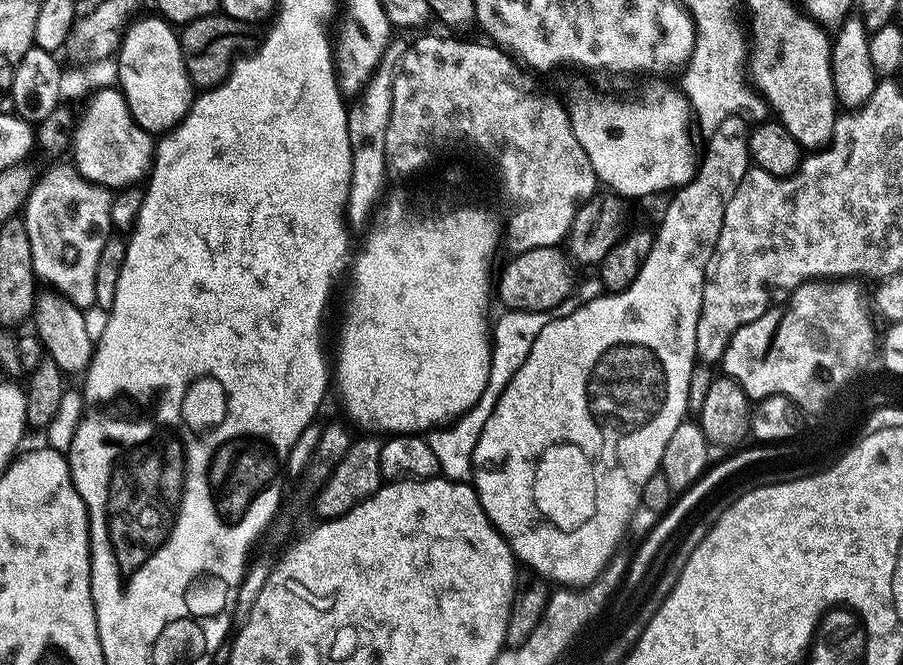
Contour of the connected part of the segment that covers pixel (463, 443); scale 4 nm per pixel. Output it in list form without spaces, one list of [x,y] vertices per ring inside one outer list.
[[[511,310],[503,313],[505,316],[500,321],[495,321],[494,327],[490,332],[490,343],[492,346],[492,361],[490,362],[490,374],[486,382],[486,388],[482,390],[482,396],[478,402],[468,412],[456,417],[447,426],[433,431],[427,437],[430,450],[434,458],[438,458],[440,472],[449,480],[467,481],[472,475],[472,455],[474,446],[482,434],[482,426],[486,426],[486,418],[494,410],[502,390],[514,378],[518,366],[526,362],[526,354],[530,354],[530,346],[534,346],[534,338],[542,334],[542,326],[546,326],[550,316],[545,312],[514,312]]]

